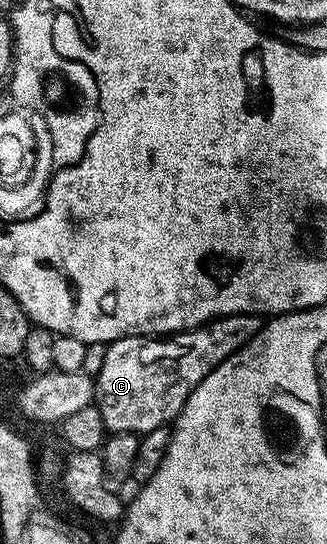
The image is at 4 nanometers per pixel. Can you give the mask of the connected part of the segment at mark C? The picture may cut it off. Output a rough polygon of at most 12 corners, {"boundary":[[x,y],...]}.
{"boundary":[[255,314],[107,343],[105,431],[175,423],[190,392],[258,333]]}

